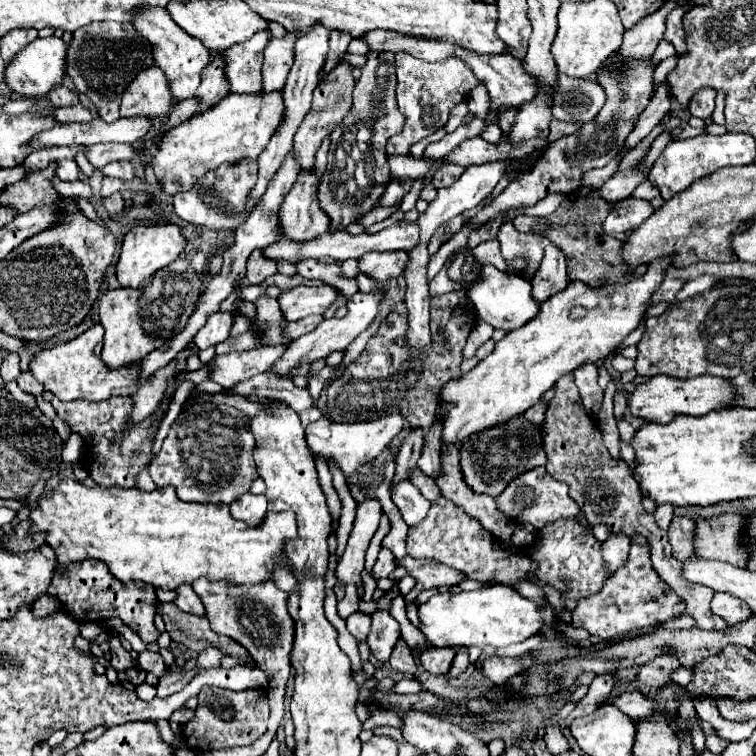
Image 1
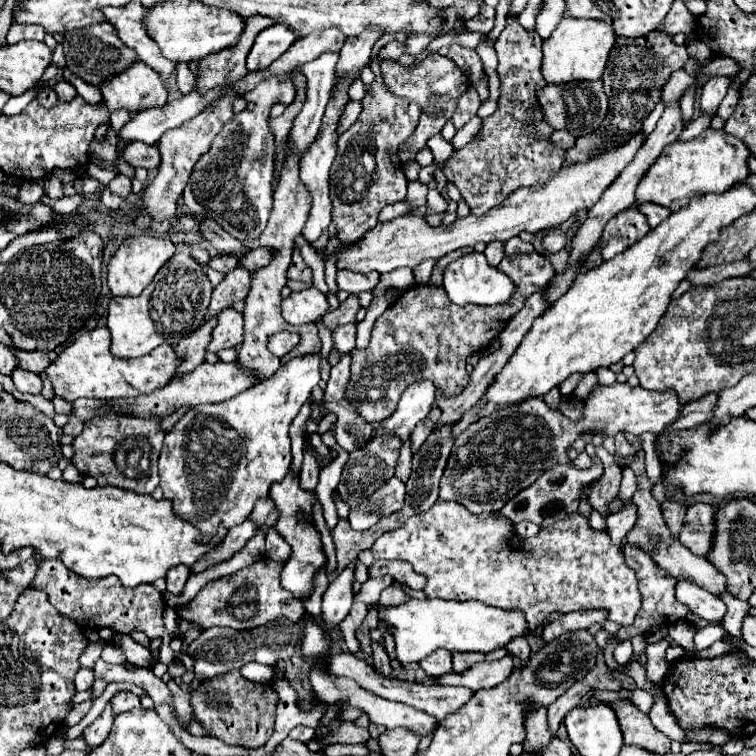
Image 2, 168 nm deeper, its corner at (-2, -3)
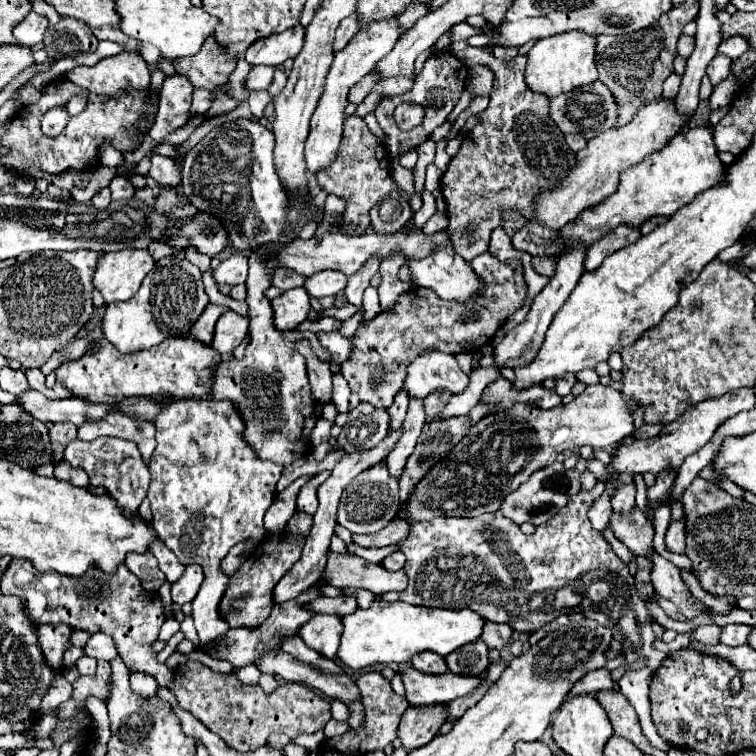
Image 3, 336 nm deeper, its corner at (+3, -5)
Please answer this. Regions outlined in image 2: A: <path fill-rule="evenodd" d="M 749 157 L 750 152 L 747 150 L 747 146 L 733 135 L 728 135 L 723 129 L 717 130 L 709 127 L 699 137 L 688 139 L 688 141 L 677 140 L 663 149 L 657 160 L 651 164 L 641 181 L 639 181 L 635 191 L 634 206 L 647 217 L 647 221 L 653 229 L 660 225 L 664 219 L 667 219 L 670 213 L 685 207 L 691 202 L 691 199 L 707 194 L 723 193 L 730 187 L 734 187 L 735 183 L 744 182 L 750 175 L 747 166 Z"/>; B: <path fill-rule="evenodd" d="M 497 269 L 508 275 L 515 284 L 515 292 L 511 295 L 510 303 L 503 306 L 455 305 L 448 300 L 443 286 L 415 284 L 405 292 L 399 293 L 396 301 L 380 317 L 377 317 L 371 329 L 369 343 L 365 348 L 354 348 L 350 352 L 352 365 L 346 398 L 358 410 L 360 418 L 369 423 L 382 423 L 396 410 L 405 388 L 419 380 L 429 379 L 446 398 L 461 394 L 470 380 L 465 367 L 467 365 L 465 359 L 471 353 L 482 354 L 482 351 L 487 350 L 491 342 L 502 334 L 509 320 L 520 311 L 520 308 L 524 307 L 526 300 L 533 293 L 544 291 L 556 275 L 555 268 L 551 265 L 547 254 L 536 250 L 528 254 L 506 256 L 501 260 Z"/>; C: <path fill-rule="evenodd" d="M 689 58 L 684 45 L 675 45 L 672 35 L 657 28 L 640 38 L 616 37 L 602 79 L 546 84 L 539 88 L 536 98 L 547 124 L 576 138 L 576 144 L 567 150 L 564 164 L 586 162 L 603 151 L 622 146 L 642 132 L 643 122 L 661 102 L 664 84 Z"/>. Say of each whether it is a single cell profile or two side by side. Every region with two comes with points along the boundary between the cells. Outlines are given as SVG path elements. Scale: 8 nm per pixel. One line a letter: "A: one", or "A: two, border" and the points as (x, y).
A: two, border (636, 206), (641, 203), (651, 202), (665, 206), (672, 211)
B: one
C: two, border (602, 79), (603, 90), (608, 103), (607, 114), (597, 130), (576, 138)

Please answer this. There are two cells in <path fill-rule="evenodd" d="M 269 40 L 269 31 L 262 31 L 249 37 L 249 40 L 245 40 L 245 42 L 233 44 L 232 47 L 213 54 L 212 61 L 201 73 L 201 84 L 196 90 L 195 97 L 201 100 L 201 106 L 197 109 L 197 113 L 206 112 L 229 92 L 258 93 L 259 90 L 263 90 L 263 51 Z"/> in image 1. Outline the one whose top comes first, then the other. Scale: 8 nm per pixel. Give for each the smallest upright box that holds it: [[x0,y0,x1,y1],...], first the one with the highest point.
[[213,31,269,93],[195,56,230,113]]

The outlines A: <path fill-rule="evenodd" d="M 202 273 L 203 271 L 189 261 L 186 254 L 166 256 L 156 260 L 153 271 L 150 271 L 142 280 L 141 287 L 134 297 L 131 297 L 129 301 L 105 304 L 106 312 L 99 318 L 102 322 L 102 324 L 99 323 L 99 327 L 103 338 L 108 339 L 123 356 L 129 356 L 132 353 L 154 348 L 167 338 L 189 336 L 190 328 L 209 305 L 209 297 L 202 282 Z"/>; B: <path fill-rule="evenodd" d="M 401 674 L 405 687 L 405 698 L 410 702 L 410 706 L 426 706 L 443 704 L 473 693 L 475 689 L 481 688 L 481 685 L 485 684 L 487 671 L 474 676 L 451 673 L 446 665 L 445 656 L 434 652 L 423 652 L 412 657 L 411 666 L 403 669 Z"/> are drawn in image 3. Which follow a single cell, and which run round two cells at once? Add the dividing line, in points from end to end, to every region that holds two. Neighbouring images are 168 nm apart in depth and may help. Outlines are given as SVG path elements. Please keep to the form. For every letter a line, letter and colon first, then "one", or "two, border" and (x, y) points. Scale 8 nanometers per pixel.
A: one
B: two, border (410, 666), (422, 672), (432, 674), (449, 670)

